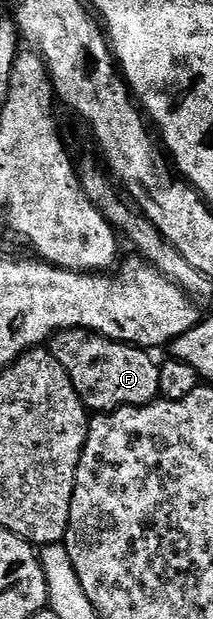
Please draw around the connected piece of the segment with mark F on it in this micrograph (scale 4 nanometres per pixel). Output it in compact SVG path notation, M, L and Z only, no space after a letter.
M68 329L50 338L49 351L65 367L84 405L96 414L106 415L126 405L148 405L159 397L160 362L138 345L110 341L89 329Z

